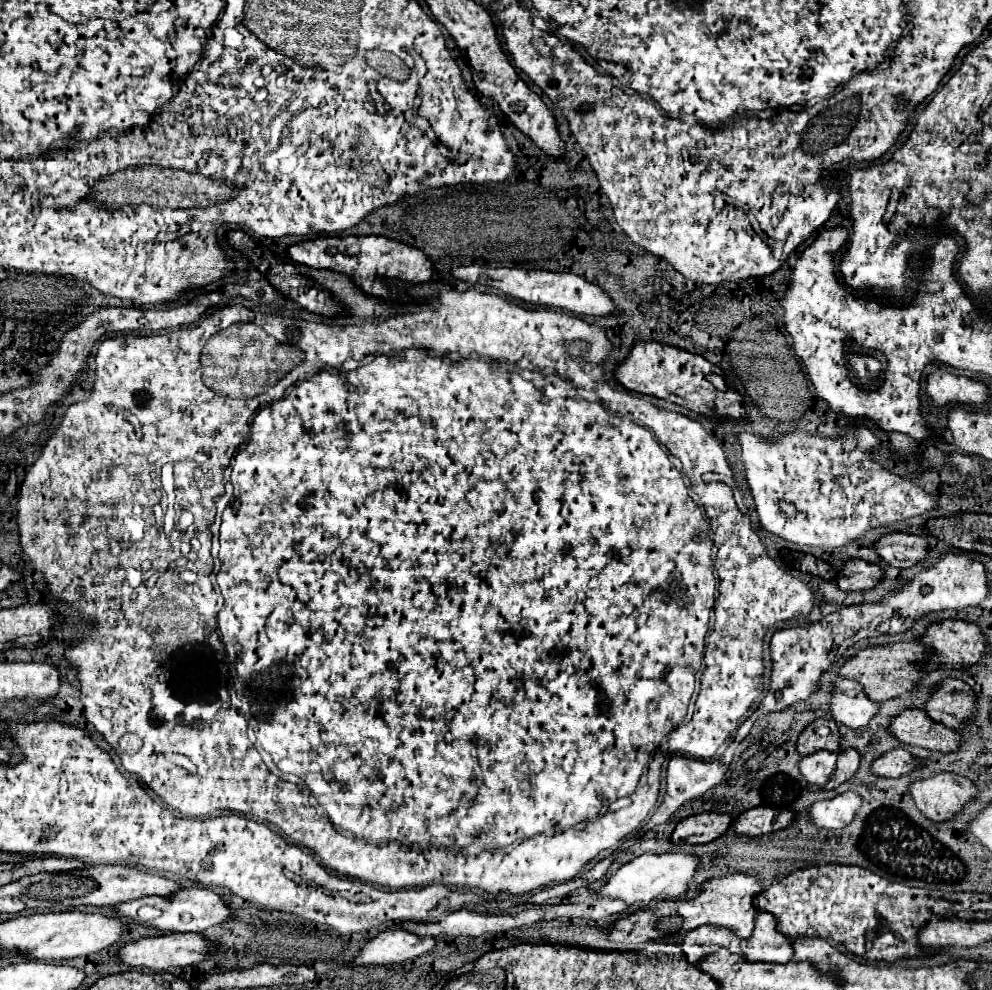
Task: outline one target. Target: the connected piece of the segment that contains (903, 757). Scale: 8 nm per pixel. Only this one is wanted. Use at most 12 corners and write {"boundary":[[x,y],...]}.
{"boundary":[[896,748],[872,762],[872,772],[902,778],[920,766],[920,758]]}

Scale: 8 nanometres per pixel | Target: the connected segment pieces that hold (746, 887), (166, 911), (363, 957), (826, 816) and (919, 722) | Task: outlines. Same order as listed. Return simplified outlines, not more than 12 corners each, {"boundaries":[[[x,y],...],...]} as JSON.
{"boundaries":[[[754,876],[712,878],[694,900],[692,928],[748,938],[762,886]],[[206,888],[118,904],[120,916],[164,932],[202,932],[234,918]],[[394,926],[372,938],[354,964],[414,960],[436,946],[432,936]],[[844,792],[816,802],[810,818],[820,828],[846,828],[862,798]],[[904,710],[890,732],[910,746],[954,752],[962,736],[924,710]]]}

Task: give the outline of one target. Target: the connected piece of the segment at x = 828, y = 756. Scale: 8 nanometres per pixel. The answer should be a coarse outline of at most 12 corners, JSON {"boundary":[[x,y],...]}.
{"boundary":[[814,752],[800,760],[810,784],[824,788],[836,770],[836,752]]}

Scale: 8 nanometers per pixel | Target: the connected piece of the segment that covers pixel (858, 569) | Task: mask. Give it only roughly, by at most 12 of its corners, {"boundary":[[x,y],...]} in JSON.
{"boundary":[[848,560],[836,576],[842,590],[872,590],[884,570],[864,560]]}

